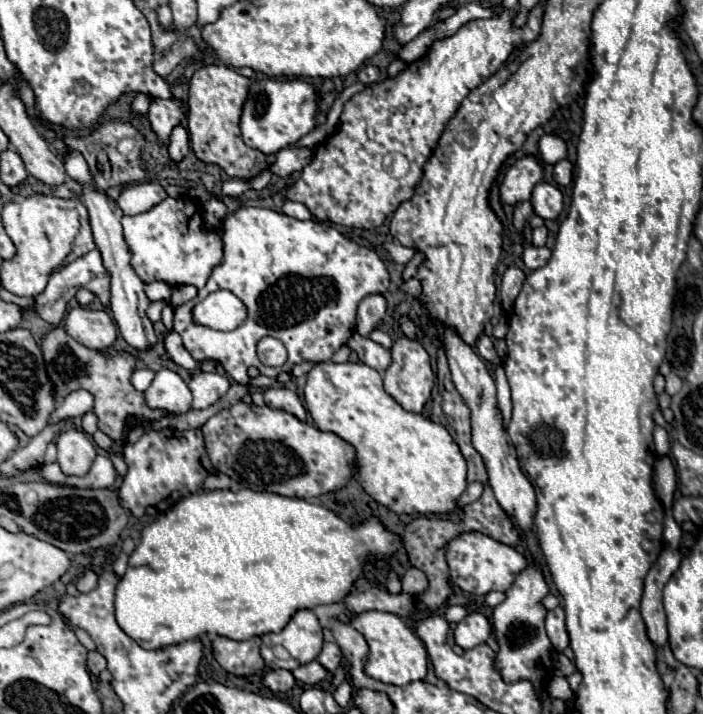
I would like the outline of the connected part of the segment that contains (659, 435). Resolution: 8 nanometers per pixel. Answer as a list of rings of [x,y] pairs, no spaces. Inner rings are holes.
[[[655,426],[655,430],[653,430],[653,440],[655,440],[655,448],[657,448],[657,454],[659,454],[659,456],[669,454],[669,434],[667,434],[665,428]]]

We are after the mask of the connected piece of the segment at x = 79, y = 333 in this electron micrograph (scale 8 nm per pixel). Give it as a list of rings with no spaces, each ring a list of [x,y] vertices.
[[[71,308],[65,314],[63,328],[71,338],[95,350],[107,350],[115,342],[115,322],[105,310]]]

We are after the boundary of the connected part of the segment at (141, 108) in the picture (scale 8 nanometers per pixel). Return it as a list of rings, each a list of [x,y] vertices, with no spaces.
[[[135,94],[135,98],[133,98],[133,102],[131,102],[129,108],[131,108],[131,112],[135,116],[147,116],[149,104],[151,104],[151,98],[147,94]]]

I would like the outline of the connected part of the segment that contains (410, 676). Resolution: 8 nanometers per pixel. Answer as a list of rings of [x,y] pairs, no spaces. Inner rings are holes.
[[[363,612],[351,618],[351,626],[359,630],[369,644],[369,660],[365,666],[365,672],[369,676],[395,686],[407,686],[409,682],[425,680],[429,664],[427,650],[423,642],[415,636],[415,632],[399,616],[389,612]]]

